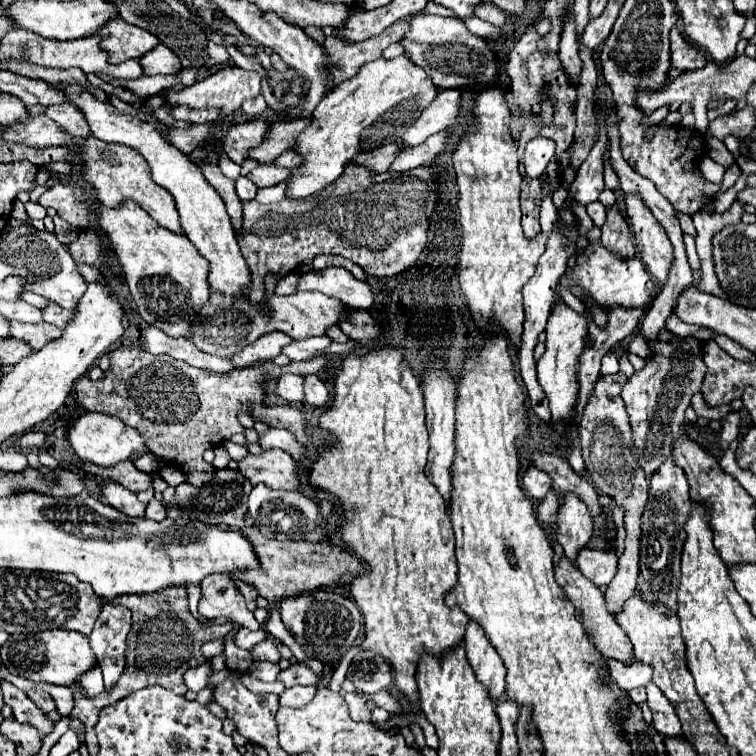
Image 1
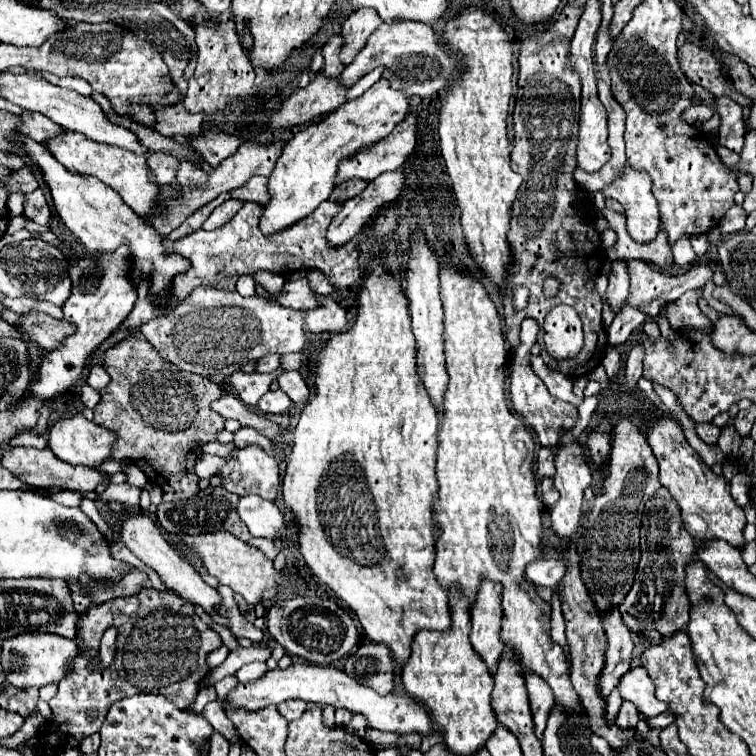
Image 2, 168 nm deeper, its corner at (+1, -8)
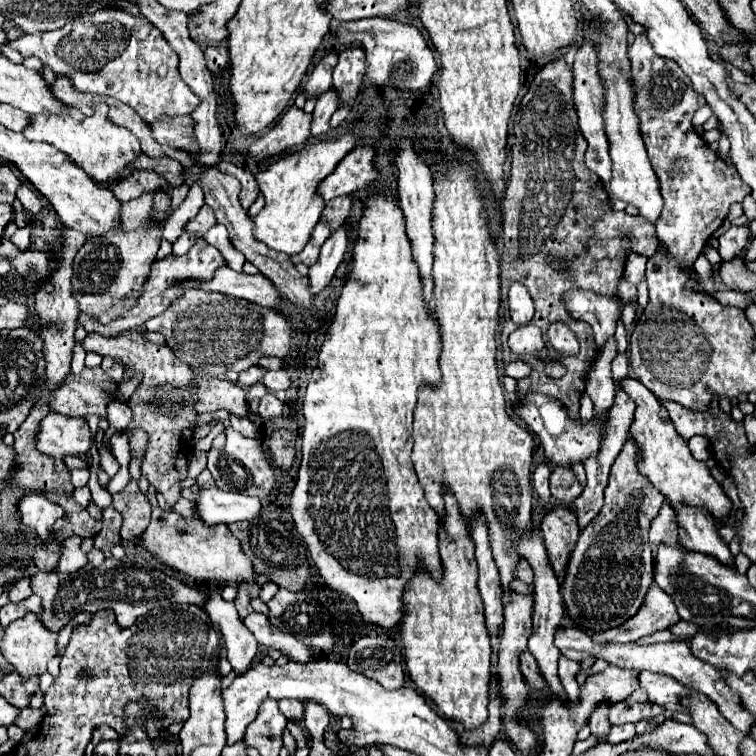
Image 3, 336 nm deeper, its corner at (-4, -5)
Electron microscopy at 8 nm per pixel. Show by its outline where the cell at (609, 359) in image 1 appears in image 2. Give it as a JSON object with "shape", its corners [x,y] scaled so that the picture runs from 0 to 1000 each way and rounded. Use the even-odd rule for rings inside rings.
{"shape":[[[783,522],[783,525],[772,525],[772,530],[765,536],[765,554],[759,560],[759,565],[754,567],[754,573],[767,581],[767,575],[772,573],[772,567],[780,562],[786,546],[788,546],[788,538],[791,538],[791,530],[794,530],[794,522]]]}

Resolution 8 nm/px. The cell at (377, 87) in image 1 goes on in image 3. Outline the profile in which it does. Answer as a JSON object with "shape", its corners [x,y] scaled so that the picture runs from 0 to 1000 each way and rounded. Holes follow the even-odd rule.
{"shape":[[[472,169],[462,172],[454,183],[409,188],[401,198],[390,204],[380,204],[366,214],[361,214],[353,225],[340,228],[337,238],[351,259],[351,272],[343,278],[340,286],[335,286],[337,294],[335,315],[366,333],[396,336],[403,328],[403,323],[411,317],[411,307],[422,294],[425,278],[430,272],[427,262],[417,257],[419,246],[427,235],[433,235],[433,230],[438,230],[438,225],[443,225],[448,212],[464,196],[470,196],[470,188],[472,188]]]}

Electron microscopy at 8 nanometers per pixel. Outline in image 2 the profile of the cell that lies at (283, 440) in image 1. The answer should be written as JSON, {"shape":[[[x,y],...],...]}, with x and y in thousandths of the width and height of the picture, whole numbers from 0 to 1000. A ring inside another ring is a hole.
{"shape":[[[320,565],[320,567],[312,573],[310,586],[312,586],[312,591],[339,589],[339,591],[354,597],[357,602],[362,602],[362,586],[360,586],[357,581],[352,581],[349,575],[344,575],[339,567],[331,567],[331,565]]]}

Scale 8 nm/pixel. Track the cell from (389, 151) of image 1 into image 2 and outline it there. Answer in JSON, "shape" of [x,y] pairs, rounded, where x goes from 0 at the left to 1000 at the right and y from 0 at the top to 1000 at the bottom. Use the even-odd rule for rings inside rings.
{"shape":[[[460,237],[460,239],[450,242],[447,247],[442,247],[437,263],[439,263],[439,266],[460,266],[460,263],[466,263],[468,258],[479,255],[479,253],[484,250],[484,245],[487,245],[487,239],[479,239],[479,237]]]}

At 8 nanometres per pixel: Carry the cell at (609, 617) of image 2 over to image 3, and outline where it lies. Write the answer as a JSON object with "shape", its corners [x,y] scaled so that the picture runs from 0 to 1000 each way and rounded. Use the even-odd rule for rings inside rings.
{"shape":[[[803,931],[792,934],[792,939],[787,939],[787,944],[779,952],[782,971],[790,976],[790,981],[795,981],[806,971],[806,966],[808,966],[808,958],[803,955],[803,939],[806,939]]]}

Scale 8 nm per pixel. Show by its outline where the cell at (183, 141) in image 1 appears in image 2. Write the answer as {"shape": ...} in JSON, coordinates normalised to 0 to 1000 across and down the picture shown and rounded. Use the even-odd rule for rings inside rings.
{"shape":[[[198,202],[196,208],[196,218],[204,229],[204,237],[212,242],[212,245],[225,245],[233,239],[233,229],[235,229],[235,221],[238,221],[238,210],[225,205],[225,202]]]}

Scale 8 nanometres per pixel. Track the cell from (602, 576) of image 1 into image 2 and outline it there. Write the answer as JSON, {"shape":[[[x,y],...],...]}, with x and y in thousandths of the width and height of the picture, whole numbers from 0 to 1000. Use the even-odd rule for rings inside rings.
{"shape":[[[712,739],[696,750],[696,763],[717,776],[735,779],[751,755],[751,745],[746,739]]]}

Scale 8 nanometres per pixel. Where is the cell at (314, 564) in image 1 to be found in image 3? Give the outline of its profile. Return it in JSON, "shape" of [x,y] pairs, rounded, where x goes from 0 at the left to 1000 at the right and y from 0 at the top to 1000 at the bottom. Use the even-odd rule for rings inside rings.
{"shape":[[[205,669],[200,693],[184,709],[181,720],[187,720],[213,746],[261,770],[279,770],[279,767],[313,770],[313,765],[324,765],[329,770],[337,767],[337,757],[332,751],[329,738],[319,730],[319,720],[303,704],[300,696],[274,698],[261,685],[245,685],[229,675],[221,677]]]}

